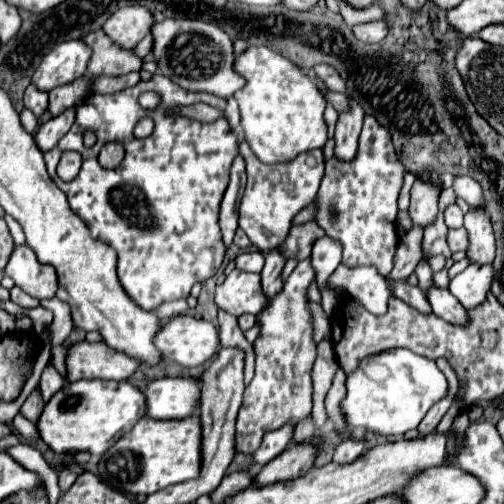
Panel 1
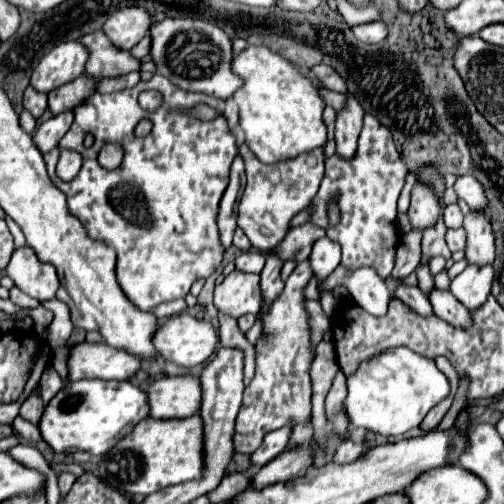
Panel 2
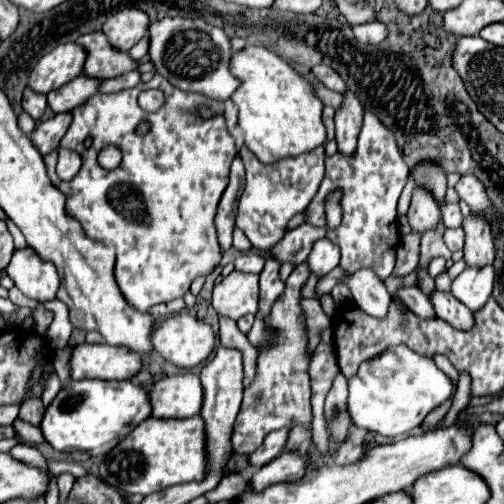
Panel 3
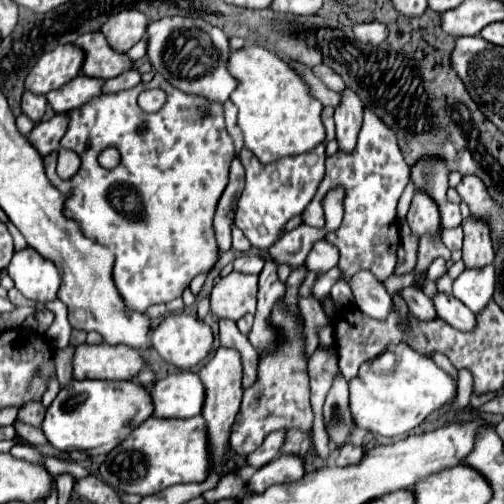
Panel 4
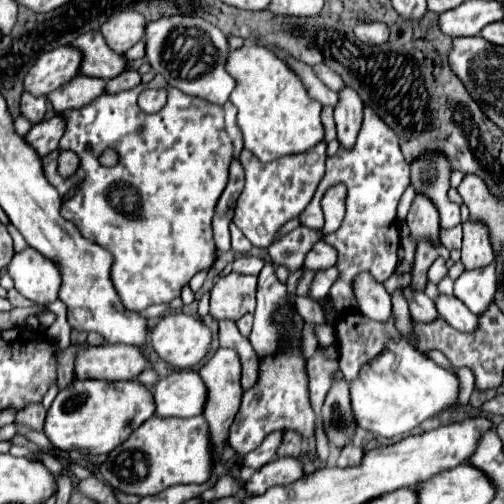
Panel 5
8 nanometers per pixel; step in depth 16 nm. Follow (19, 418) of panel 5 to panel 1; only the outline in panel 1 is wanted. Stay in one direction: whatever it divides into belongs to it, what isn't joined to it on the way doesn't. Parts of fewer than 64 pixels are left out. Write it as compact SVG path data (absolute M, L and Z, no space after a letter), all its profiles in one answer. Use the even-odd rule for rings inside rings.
M34 390L34 392L26 398L26 402L22 404L20 414L22 414L24 418L28 418L30 422L34 422L34 424L36 424L36 420L40 418L40 412L42 412L42 410L44 410L42 396L40 396L40 392L38 392L38 390Z

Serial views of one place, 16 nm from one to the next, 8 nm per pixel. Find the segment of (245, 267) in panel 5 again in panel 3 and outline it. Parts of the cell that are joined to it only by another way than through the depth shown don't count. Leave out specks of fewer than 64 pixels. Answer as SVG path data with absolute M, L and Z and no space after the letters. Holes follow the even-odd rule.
M242 254L234 260L234 270L246 274L260 274L264 268L264 258L260 254Z

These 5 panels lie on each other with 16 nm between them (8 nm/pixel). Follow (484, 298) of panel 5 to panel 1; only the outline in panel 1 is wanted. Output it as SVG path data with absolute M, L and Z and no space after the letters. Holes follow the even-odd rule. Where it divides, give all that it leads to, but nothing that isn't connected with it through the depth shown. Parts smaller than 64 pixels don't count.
M470 264L464 272L452 278L448 290L458 298L460 304L472 310L486 300L492 286L492 278L494 278L494 268L490 264L484 266Z

